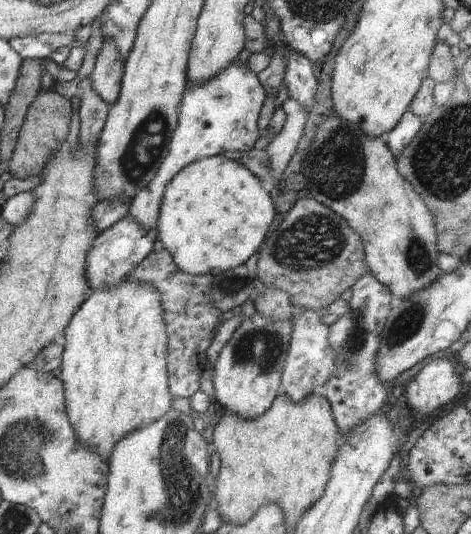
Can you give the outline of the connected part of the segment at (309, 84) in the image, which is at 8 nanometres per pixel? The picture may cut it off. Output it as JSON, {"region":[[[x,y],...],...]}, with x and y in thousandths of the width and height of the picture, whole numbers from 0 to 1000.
{"region":[[[605,90],[599,97],[609,110],[601,161],[609,165],[618,185],[660,206],[673,172],[673,146],[665,137],[662,116],[618,90]]]}

